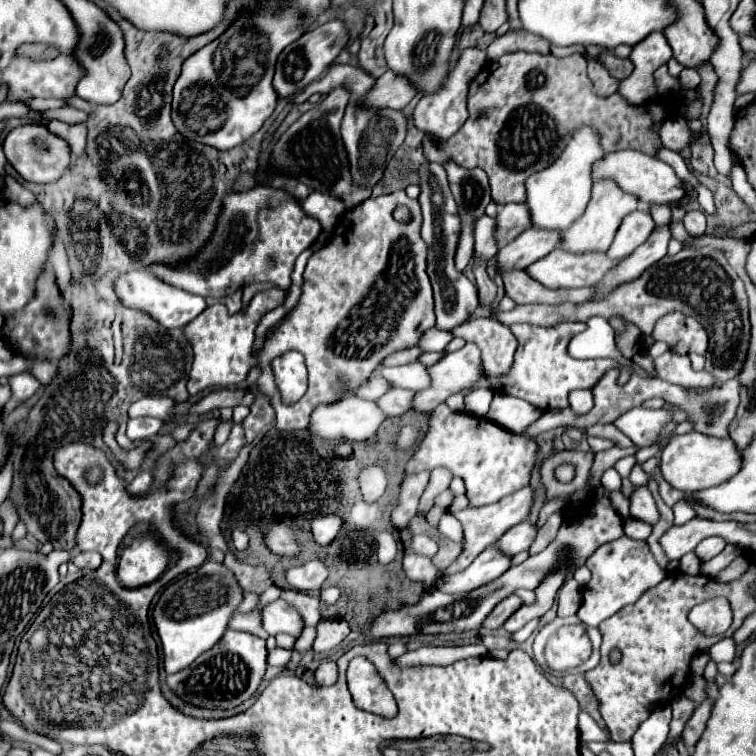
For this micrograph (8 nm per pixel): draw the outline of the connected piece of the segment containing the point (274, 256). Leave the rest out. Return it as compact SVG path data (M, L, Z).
M257 185L245 193L231 193L223 199L219 225L197 257L177 269L151 265L149 271L165 283L201 297L223 297L253 281L271 281L281 289L289 289L295 259L319 233L319 221L307 217L297 199L281 189Z

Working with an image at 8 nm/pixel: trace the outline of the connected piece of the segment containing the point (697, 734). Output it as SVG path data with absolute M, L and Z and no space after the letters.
M705 699L701 705L697 705L693 717L687 721L685 729L683 729L683 741L687 747L695 747L695 743L701 739L703 731L705 731L705 725L707 725L707 719L711 715L711 707L713 707L713 699Z

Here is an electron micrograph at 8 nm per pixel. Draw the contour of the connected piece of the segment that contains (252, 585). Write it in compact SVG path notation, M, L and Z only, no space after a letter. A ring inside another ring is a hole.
M229 551L225 555L225 567L231 569L237 577L237 581L241 583L243 589L249 589L251 593L257 593L261 595L265 589L269 589L273 585L271 577L269 577L269 571L263 567L263 565L245 565L245 563L239 563L237 557Z

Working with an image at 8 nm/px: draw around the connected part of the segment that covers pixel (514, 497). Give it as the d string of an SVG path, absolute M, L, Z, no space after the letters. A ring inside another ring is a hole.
M523 487L523 489L517 489L515 493L503 497L501 501L497 503L491 503L491 505L485 505L485 507L467 507L454 514L454 516L463 523L463 529L465 529L465 547L463 547L463 553L457 557L457 561L445 569L445 573L457 573L465 567L469 567L473 563L473 559L487 547L491 547L497 537L501 537L501 533L509 531L513 525L525 521L533 509L533 501L535 501L535 489L533 487Z

